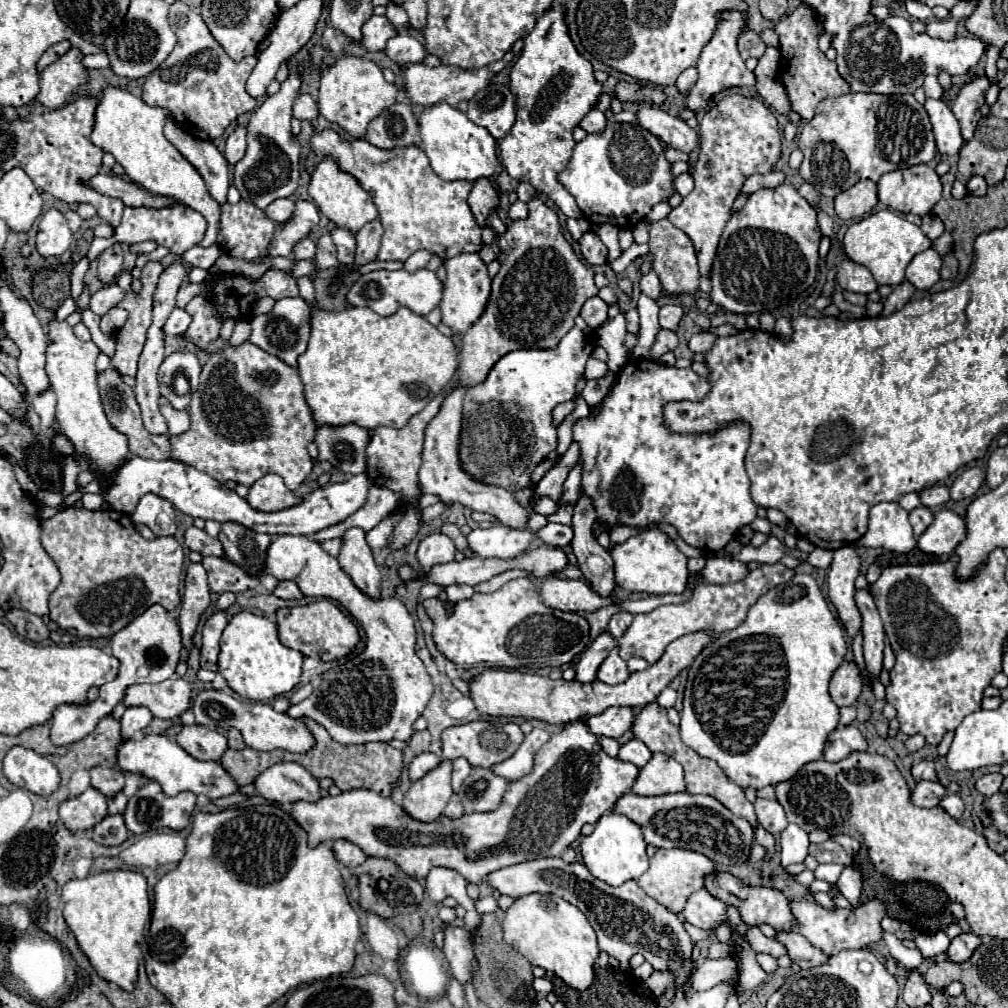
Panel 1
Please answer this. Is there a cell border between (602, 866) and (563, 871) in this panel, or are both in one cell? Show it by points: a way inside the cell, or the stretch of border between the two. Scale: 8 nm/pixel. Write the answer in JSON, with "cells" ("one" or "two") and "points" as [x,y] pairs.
{"cells":"two","points":[[583,863],[595,878],[611,886],[621,886],[627,880],[637,881]]}

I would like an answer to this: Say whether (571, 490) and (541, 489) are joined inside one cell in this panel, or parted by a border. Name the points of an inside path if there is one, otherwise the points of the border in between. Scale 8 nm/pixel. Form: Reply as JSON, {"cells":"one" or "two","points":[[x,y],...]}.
{"cells":"two","points":[[556,501],[562,497],[563,484],[567,480],[572,467],[575,467],[578,461]]}

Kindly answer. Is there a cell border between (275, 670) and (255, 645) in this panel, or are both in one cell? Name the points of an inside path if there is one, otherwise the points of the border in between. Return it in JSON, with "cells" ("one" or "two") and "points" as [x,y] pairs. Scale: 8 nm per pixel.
{"cells":"one","points":[[272,652]]}

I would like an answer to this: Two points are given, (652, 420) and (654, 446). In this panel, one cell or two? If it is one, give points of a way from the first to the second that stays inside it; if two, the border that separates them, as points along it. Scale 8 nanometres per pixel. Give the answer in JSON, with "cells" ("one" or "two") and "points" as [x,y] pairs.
{"cells":"one","points":[[655,433]]}

